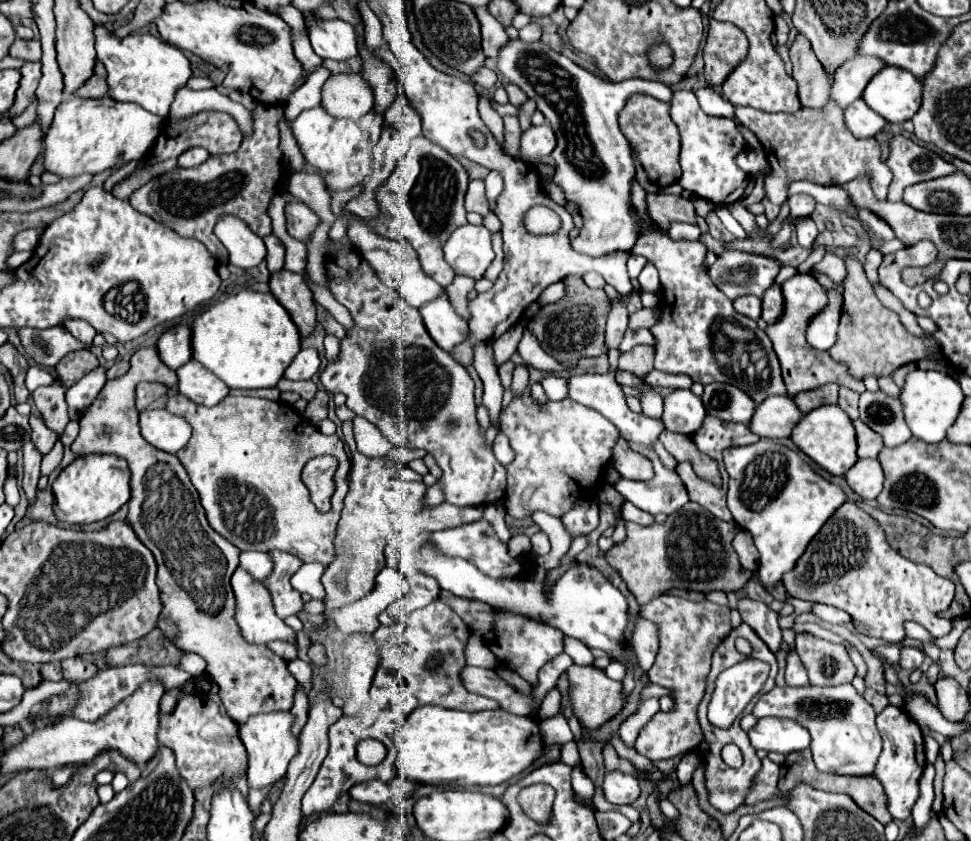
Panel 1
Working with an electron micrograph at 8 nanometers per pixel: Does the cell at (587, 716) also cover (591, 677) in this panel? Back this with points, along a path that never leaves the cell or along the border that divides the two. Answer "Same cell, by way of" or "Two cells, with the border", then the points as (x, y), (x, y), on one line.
Same cell, by way of (586, 696)

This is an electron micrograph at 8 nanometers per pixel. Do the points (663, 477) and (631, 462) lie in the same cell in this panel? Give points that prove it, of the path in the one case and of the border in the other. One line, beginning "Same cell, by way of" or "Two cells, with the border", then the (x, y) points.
Two cells, with the border (621, 477), (637, 481), (648, 481), (654, 477), (651, 461), (631, 450), (627, 441)

